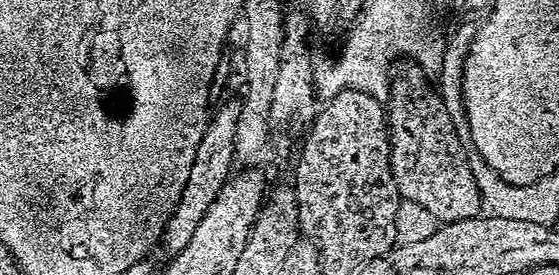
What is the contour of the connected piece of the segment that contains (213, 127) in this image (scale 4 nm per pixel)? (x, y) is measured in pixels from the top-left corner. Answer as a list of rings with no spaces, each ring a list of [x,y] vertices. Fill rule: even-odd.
[[[238,97],[214,107],[207,119],[205,136],[201,136],[201,144],[197,144],[197,156],[193,156],[193,168],[189,168],[189,180],[185,180],[185,188],[181,192],[181,200],[175,205],[175,212],[163,229],[161,246],[168,250],[168,255],[175,255],[189,244],[197,224],[201,224],[201,216],[209,212],[209,204],[217,198],[217,192],[226,184],[233,173],[231,162],[236,161],[235,137],[237,136],[237,116],[241,116],[242,101]]]

